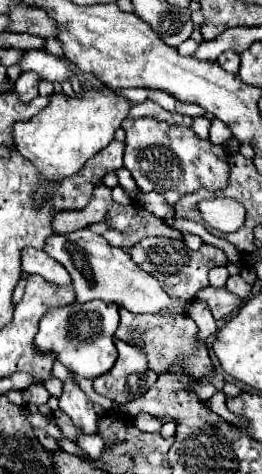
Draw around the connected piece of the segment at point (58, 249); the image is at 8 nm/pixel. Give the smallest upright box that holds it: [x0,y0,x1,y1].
[44,229,190,315]

